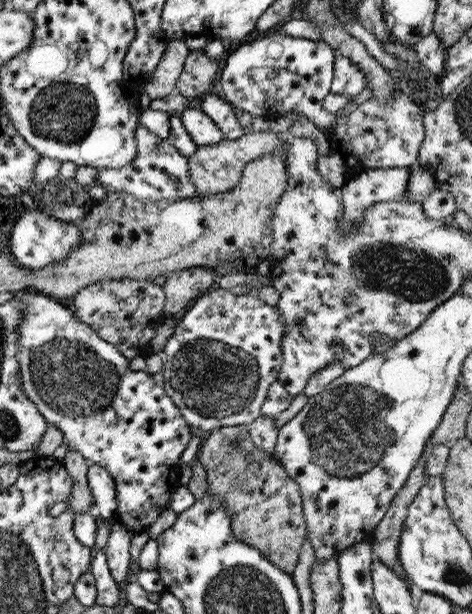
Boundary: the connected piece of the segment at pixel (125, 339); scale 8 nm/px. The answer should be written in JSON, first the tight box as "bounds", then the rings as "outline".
{"bounds":[69,279,166,360],"outline":[[[106,279],[100,280],[79,290],[69,301],[76,317],[87,324],[102,340],[113,344],[128,360],[134,357],[150,355],[152,353],[151,340],[157,333],[158,327],[166,318],[164,305],[165,294],[160,285],[153,283],[153,279]]]}

